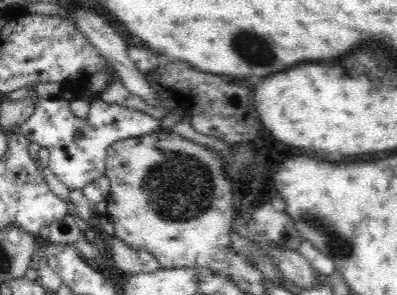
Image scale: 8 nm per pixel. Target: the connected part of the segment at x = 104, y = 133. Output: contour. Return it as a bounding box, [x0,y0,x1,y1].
[20,90,161,191]

